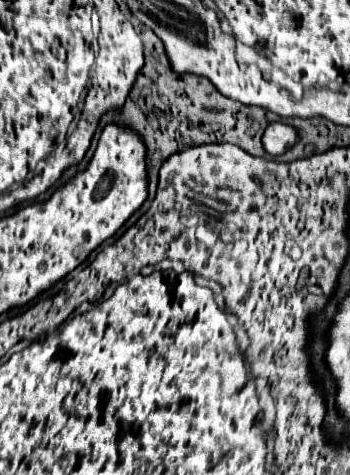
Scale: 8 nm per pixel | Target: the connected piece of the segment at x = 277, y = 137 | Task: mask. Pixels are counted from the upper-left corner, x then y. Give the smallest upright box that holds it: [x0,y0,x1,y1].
[262,123,296,157]

